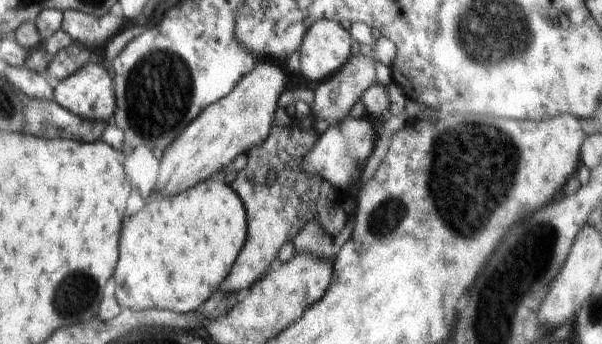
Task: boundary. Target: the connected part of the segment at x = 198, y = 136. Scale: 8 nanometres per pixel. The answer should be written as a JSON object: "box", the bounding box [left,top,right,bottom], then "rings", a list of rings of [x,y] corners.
{"box":[153,59,289,193],"rings":[[[258,59],[254,69],[217,103],[206,107],[163,152],[159,177],[153,191],[176,193],[212,178],[222,167],[231,167],[239,154],[246,154],[254,145],[263,143],[275,121],[280,95],[286,90],[289,72],[284,64]]]}

